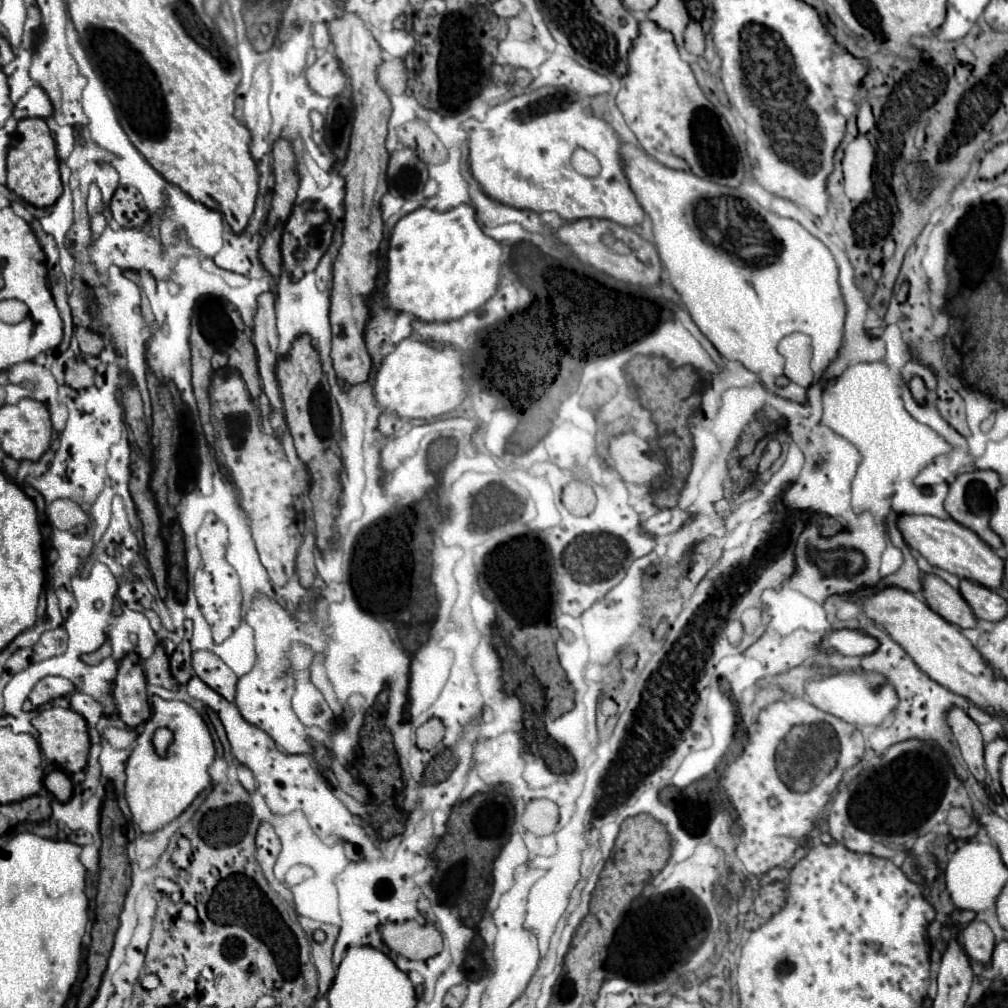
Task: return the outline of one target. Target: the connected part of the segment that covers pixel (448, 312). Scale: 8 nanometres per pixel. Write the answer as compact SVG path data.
M461 204L449 212L435 212L431 208L419 208L403 216L389 238L387 252L387 308L395 312L413 314L421 322L449 322L481 308L497 290L501 268L501 246L493 238L485 236L475 220L473 206Z

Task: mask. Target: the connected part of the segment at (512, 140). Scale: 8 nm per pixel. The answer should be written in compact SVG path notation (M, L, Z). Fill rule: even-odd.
M545 86L533 92L525 92L493 106L487 112L485 120L471 118L463 122L463 126L469 126L467 132L471 174L489 198L513 208L525 208L533 212L557 212L563 220L569 222L579 218L605 218L629 228L639 226L643 222L643 208L633 196L625 180L625 172L621 168L621 138L603 118L591 114L569 90ZM577 148L585 148L597 156L597 160L601 162L601 174L597 178L587 178L573 170L569 160Z

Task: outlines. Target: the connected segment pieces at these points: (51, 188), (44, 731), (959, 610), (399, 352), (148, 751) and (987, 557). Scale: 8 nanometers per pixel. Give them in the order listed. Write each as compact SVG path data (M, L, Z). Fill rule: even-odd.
M41 118L19 120L17 130L11 134L9 154L7 154L7 188L37 208L53 206L55 200L61 196L63 186L59 178L55 142L45 120Z
M53 706L53 708L41 710L31 720L31 724L39 730L39 746L41 746L41 752L51 762L59 764L69 774L75 774L75 772L83 770L83 766L87 764L87 754L89 754L89 734L87 734L87 724L85 724L85 718L83 716L79 716L73 710Z
M931 572L931 574L923 574L921 582L923 582L921 594L933 612L937 612L947 622L953 622L961 628L975 626L975 616L973 616L969 604L943 578L939 578L937 574Z
M413 336L401 340L391 354L387 354L375 374L373 394L379 408L393 412L399 418L423 418L431 420L441 414L449 414L465 400L463 384L465 366L459 350L445 346L433 348Z
M159 696L151 698L151 706L153 706L153 714L145 722L143 732L137 736L135 748L125 764L125 774L127 774L125 798L133 822L145 834L157 832L163 826L167 826L199 796L199 792L203 792L209 786L211 778L207 774L207 768L215 760L211 734L195 708L191 708L185 702L163 700ZM161 726L173 732L173 742L169 744L165 756L159 756L153 746L153 734Z
M907 512L899 514L897 526L899 526L907 546L921 552L921 556L927 558L927 562L931 566L937 566L951 574L957 574L959 578L969 578L991 590L1001 586L1005 564L973 530L957 524L951 518L943 520L943 518L929 516L929 514L907 514Z

